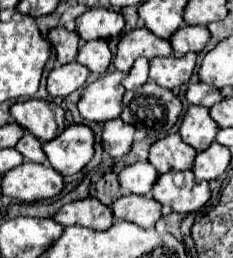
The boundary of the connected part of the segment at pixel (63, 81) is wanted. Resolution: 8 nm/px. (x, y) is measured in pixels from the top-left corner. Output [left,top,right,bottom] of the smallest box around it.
[46,62,88,98]

